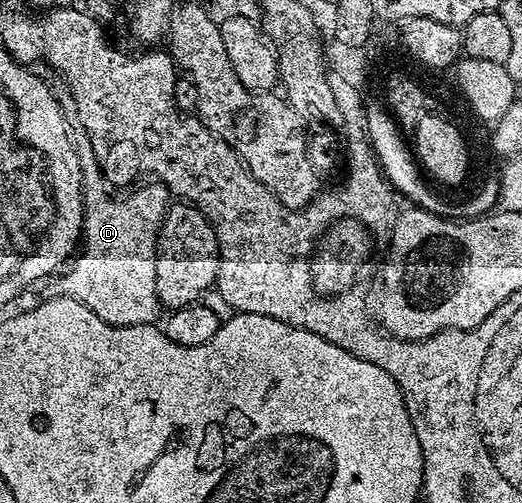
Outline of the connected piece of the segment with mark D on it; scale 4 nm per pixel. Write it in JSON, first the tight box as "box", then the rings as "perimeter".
{"box":[64,136,170,326],"perimeter":[[[80,136],[80,139],[78,140],[75,139],[74,149],[76,152],[76,161],[78,163],[78,177],[80,179],[80,196],[84,200],[84,225],[82,227],[82,249],[79,251],[79,254],[81,253],[80,259],[78,259],[76,263],[74,263],[75,261],[71,263],[71,266],[73,265],[72,271],[69,272],[68,279],[66,279],[64,282],[65,288],[68,289],[65,291],[67,291],[67,293],[71,295],[71,297],[77,298],[82,304],[86,304],[86,308],[90,308],[90,312],[94,312],[94,316],[98,316],[106,324],[110,324],[111,326],[146,326],[146,325],[149,325],[149,323],[151,323],[153,319],[152,319],[151,312],[148,310],[152,310],[154,308],[157,309],[157,306],[158,306],[158,303],[156,301],[156,243],[158,241],[158,235],[160,234],[160,224],[161,222],[164,221],[165,209],[169,205],[169,202],[170,202],[170,195],[168,191],[164,189],[163,185],[161,185],[161,183],[155,180],[149,181],[150,183],[149,186],[137,185],[135,188],[117,188],[113,186],[112,183],[108,181],[104,171],[101,170],[100,165],[96,163],[96,157],[94,156],[94,152],[92,151],[92,145],[90,144],[90,140],[88,139],[87,136]]]}

